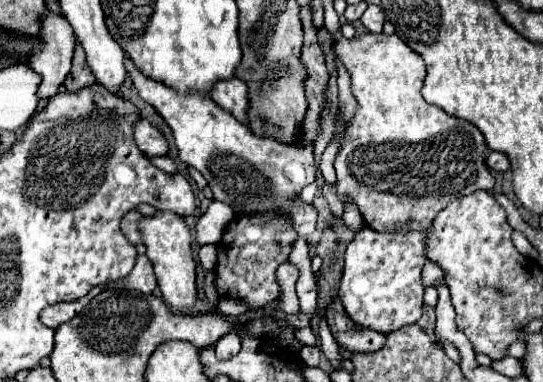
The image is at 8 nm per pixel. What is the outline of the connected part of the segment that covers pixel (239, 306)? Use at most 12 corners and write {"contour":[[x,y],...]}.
{"contour":[[222,297],[217,310],[230,316],[247,312],[248,304],[231,297]]}

